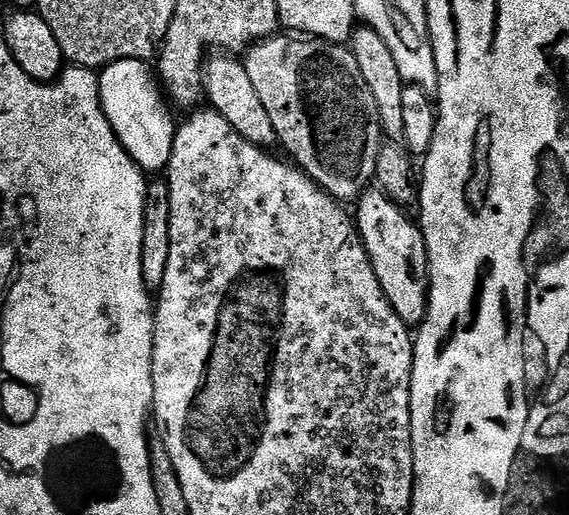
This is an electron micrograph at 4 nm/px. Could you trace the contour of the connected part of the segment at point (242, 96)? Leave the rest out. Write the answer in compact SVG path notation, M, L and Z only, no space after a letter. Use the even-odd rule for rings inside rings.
M214 55L205 62L202 75L202 88L209 108L228 119L230 126L248 143L263 147L278 145L278 136L272 127L272 119L268 119L268 111L264 111L264 103L256 87L252 87L252 79L248 79L248 71L245 64L234 55ZM272 145L272 146L270 146Z

